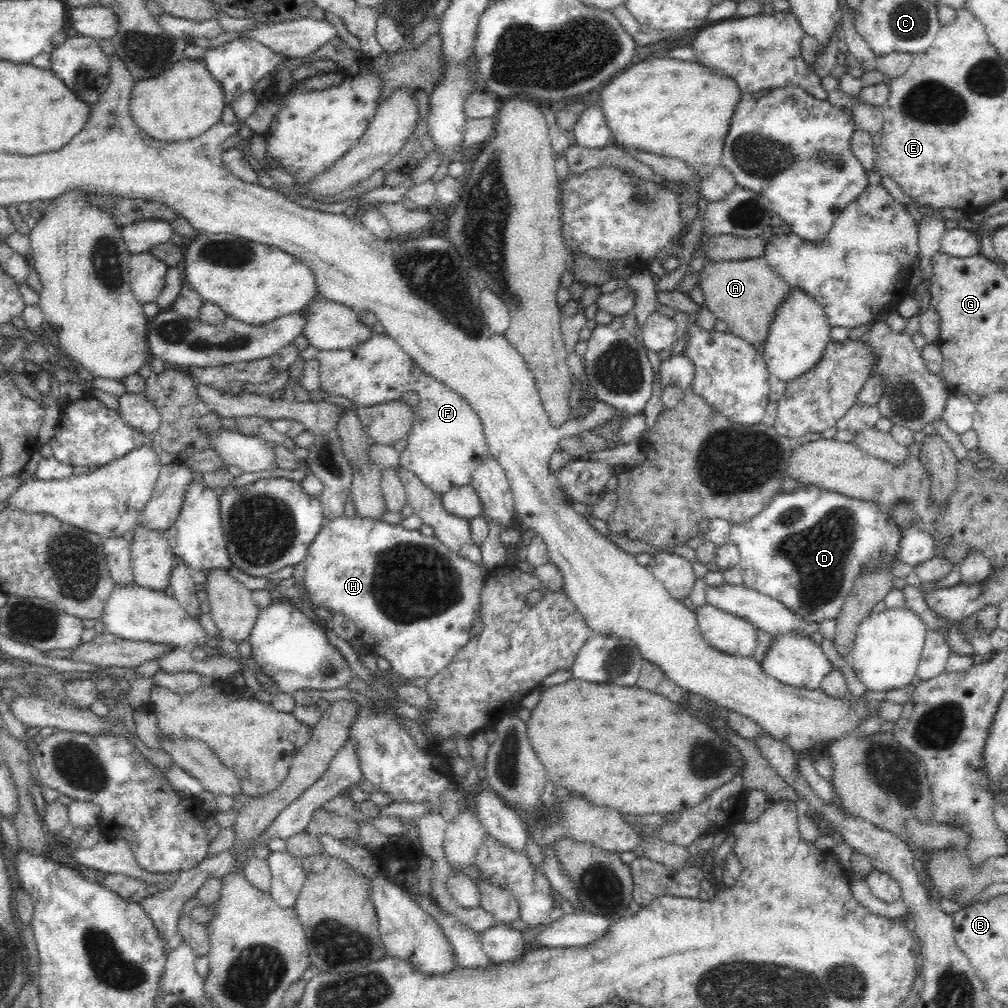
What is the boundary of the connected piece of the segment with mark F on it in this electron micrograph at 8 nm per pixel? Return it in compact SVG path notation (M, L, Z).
M381 330L373 331L364 342L352 348L319 350L315 358L319 360L321 368L320 382L315 386L328 394L348 398L357 408L368 408L399 399L404 392L412 391L418 395L419 405L414 410L415 419L411 433L406 438L407 446L400 454L399 466L412 472L431 492L442 496L453 487L472 484L472 476L480 468L480 463L490 458L482 420L469 402L442 381L424 372L393 338Z

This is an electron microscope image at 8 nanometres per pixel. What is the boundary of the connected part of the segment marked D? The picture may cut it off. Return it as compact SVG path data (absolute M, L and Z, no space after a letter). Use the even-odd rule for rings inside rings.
M806 485L800 486L800 488L792 490L792 492L783 492L781 490L779 493L776 493L772 500L765 506L765 509L761 510L756 516L753 516L748 522L731 525L729 539L730 543L738 548L741 557L736 566L742 573L742 585L746 586L746 588L757 590L766 596L770 596L774 600L779 600L784 606L787 606L790 610L799 614L806 623L817 623L822 622L824 619L835 619L837 617L862 567L871 567L876 563L880 564L885 557L892 562L897 559L900 528L897 523L888 523L886 513L875 502L852 499L844 494L825 491L817 485Z

